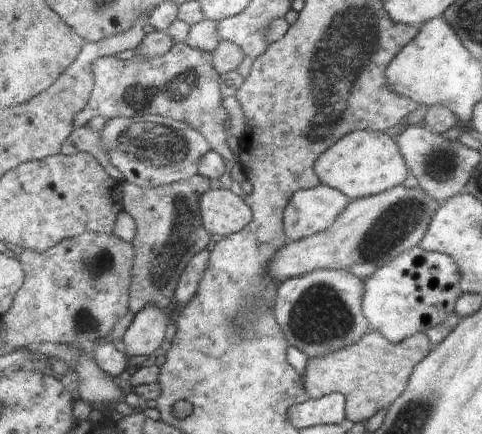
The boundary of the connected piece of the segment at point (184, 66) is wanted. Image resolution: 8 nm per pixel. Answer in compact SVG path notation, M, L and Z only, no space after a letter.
M186 41L175 42L167 53L158 56L133 56L128 60L105 56L92 63L94 84L85 105L73 116L74 129L85 126L92 118L101 115L108 119L114 117L136 118L145 114L159 114L168 118L185 122L196 129L209 142L210 149L215 150L224 161L233 165L240 163L227 144L225 121L229 119L228 111L223 107L219 87L222 83L220 73L213 67L212 54L202 49L192 48Z

